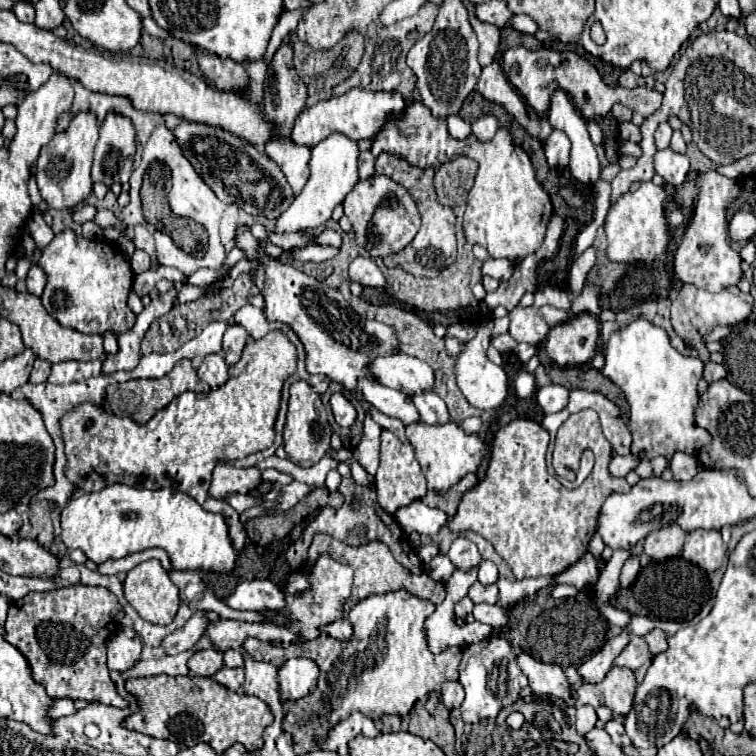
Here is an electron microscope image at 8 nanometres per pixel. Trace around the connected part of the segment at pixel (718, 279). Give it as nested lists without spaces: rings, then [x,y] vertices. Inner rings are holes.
[[[716,169],[698,173],[698,197],[690,223],[686,225],[682,243],[674,255],[674,273],[682,283],[704,287],[708,291],[722,291],[728,285],[738,285],[742,279],[740,255],[730,247],[728,237],[728,207],[740,197],[736,179],[720,175]]]

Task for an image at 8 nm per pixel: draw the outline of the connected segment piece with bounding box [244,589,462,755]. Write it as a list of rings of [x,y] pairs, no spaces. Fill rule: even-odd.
[[[398,589],[368,595],[350,609],[348,621],[354,629],[350,643],[318,637],[316,641],[308,641],[304,645],[290,645],[284,653],[282,647],[252,637],[244,641],[244,649],[254,661],[282,667],[286,657],[306,657],[312,659],[320,669],[316,687],[318,693],[310,697],[310,703],[304,703],[304,699],[292,701],[294,705],[288,707],[284,715],[282,729],[292,733],[296,755],[314,751],[316,741],[326,737],[326,729],[348,717],[352,711],[360,711],[370,719],[380,719],[386,713],[406,715],[420,697],[440,691],[444,681],[458,679],[462,649],[448,647],[442,653],[432,653],[428,649],[424,621],[434,613],[434,609],[436,605],[432,601]]]

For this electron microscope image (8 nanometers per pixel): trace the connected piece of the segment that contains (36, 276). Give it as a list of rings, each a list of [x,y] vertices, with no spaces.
[[[32,265],[30,273],[26,277],[26,285],[32,295],[42,295],[42,289],[46,285],[46,273],[38,265]]]

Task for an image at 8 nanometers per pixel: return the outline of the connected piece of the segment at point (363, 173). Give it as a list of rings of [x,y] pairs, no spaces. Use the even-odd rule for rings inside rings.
[[[360,151],[358,167],[360,167],[360,179],[372,177],[374,175],[374,155],[370,151]]]

